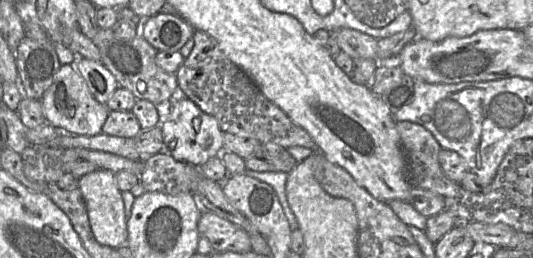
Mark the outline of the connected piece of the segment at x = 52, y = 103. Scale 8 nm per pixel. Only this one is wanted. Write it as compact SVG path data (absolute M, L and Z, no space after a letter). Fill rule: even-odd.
M75 63L60 66L51 86L40 101L46 122L77 135L94 136L102 133L110 113L106 104L99 103L93 97L85 80L76 70Z

